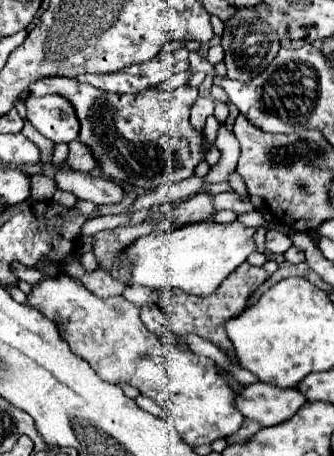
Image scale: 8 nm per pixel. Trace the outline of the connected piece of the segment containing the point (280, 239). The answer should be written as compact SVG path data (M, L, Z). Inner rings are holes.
M268 230L268 232L266 232L266 250L268 250L270 254L280 256L280 254L284 254L290 246L292 246L292 240L290 240L284 232L280 232L280 230Z

